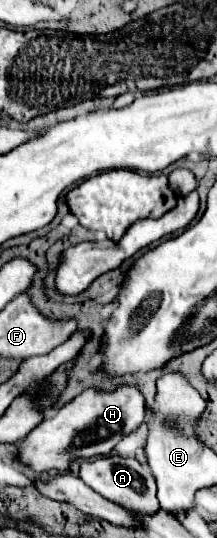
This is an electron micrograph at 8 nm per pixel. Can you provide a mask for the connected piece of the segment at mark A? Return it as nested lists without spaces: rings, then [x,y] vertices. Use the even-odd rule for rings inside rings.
[[[107,456],[93,462],[81,464],[81,480],[93,488],[97,494],[105,496],[107,500],[113,500],[115,504],[123,504],[129,510],[139,510],[145,514],[153,514],[159,510],[157,500],[157,486],[153,474],[141,466],[135,458],[123,458],[123,456]]]

